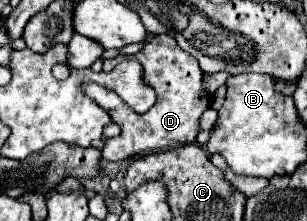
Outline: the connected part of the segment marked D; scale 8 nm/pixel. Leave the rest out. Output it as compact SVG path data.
M159 34L151 42L145 42L145 46L133 56L113 58L111 68L123 60L141 62L143 82L155 90L157 100L155 100L155 106L149 110L149 114L135 114L133 110L121 104L121 98L117 98L117 94L93 82L83 84L83 92L93 102L97 102L103 110L107 110L111 114L111 120L121 128L121 134L117 138L105 140L105 148L101 150L103 158L107 162L121 162L141 152L159 152L159 148L171 148L175 144L191 144L197 136L199 116L207 110L207 96L201 92L199 62L191 54L183 52L175 44L173 36L167 36L167 34Z

